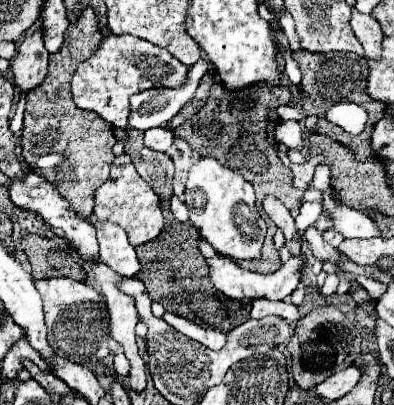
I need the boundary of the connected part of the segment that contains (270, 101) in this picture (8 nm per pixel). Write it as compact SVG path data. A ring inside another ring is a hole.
M216 82L210 90L208 102L200 108L200 112L174 130L176 136L186 138L192 144L192 148L200 152L200 156L212 156L220 164L242 172L242 176L254 186L256 208L268 224L262 258L260 260L234 260L234 262L238 262L246 270L254 270L260 274L272 274L280 268L279 252L272 242L275 235L275 224L268 218L264 208L260 208L260 200L264 200L264 196L276 196L288 208L302 206L304 190L292 186L294 172L282 164L282 160L278 156L278 146L276 146L278 142L274 138L274 130L280 122L276 108L296 102L300 98L300 92L302 92L302 86L296 86L296 90L294 90L288 84L278 84L278 88L268 88L264 82L260 82L260 84L248 86L248 88L228 90L228 88L224 88L224 84Z

